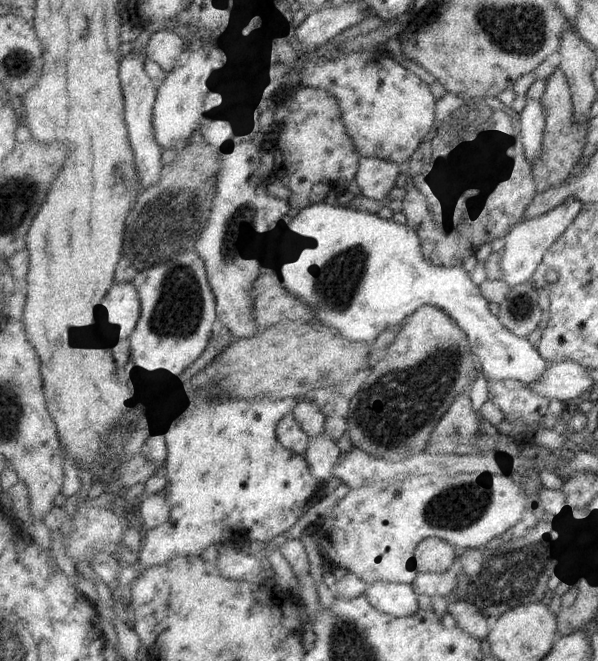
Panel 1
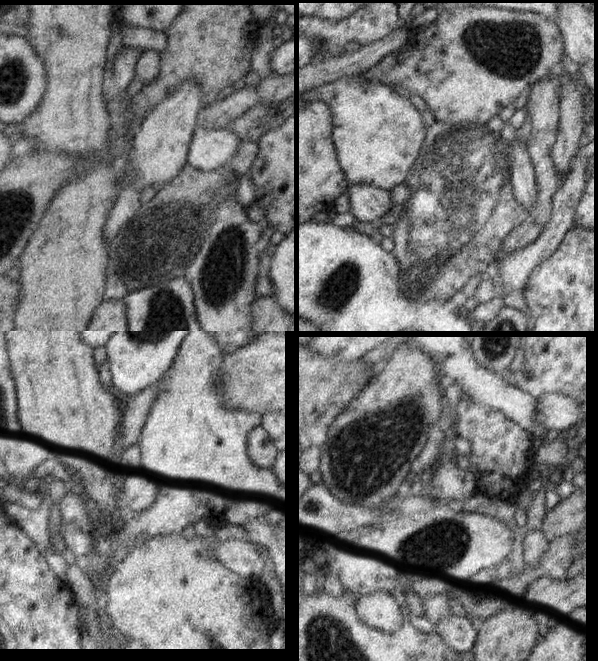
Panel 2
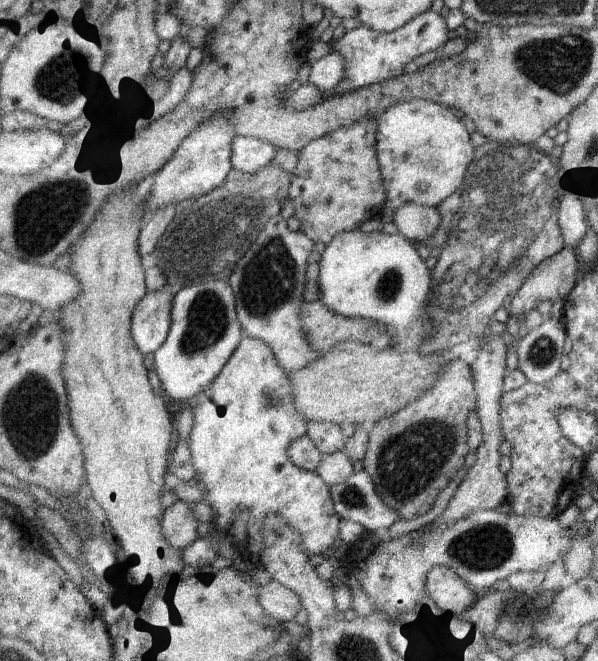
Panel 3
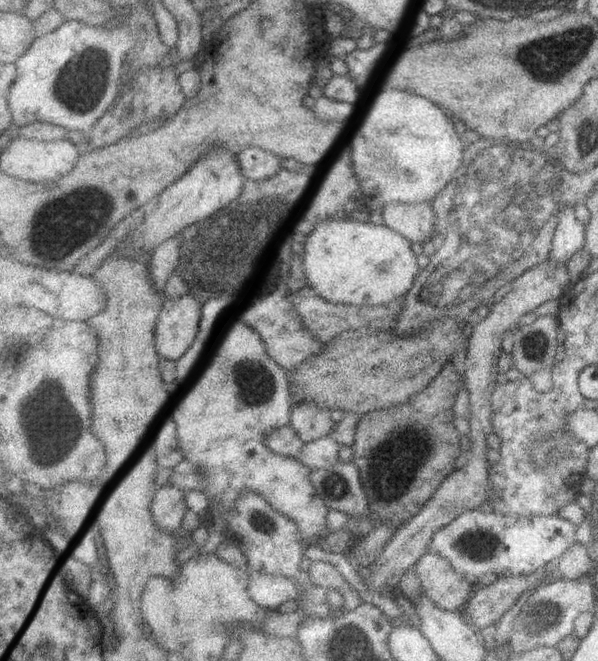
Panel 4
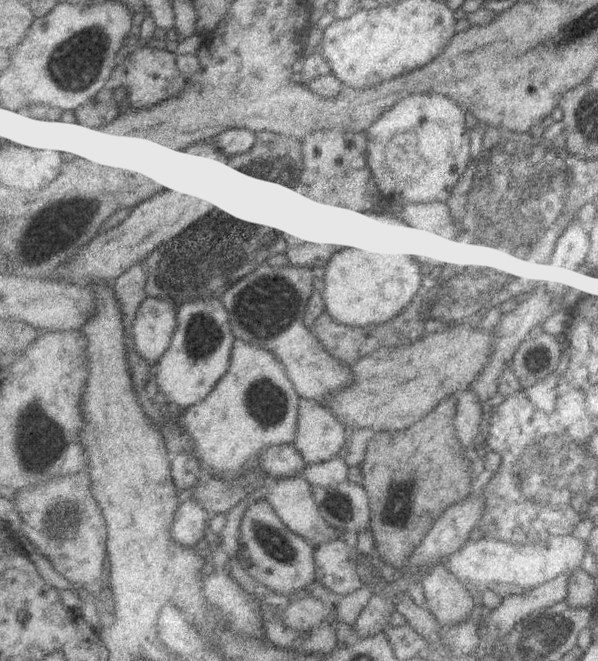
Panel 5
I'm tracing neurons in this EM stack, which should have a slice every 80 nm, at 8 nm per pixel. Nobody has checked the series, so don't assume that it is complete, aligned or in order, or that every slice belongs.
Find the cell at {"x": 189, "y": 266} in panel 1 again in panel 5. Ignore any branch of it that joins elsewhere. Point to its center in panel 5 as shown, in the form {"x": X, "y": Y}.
{"x": 199, "y": 359}

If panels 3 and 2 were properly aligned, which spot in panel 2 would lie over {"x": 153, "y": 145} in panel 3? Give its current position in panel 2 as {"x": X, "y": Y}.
{"x": 107, "y": 145}

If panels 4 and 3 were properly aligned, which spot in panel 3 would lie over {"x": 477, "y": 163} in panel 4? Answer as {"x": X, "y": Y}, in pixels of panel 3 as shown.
{"x": 485, "y": 168}

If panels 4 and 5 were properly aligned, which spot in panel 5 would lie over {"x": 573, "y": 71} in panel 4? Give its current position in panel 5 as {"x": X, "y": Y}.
{"x": 582, "y": 54}

